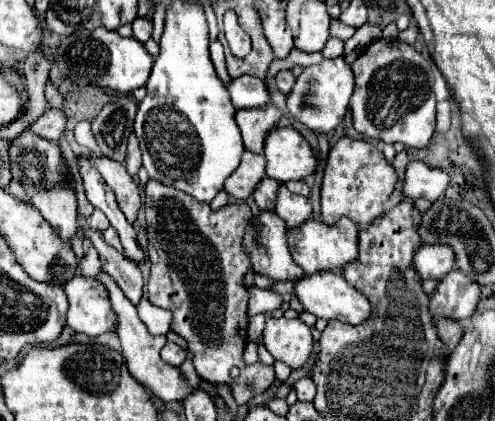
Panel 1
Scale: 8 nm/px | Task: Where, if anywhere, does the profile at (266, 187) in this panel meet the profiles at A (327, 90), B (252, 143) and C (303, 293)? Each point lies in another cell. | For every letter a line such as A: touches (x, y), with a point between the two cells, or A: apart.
A: apart
B: apart
C: apart

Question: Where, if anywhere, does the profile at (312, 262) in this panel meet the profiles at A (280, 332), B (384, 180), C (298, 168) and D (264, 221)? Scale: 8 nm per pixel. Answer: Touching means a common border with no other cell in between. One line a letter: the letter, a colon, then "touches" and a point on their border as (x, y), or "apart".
A: apart
B: touches (339, 219)
C: apart
D: touches (290, 254)

